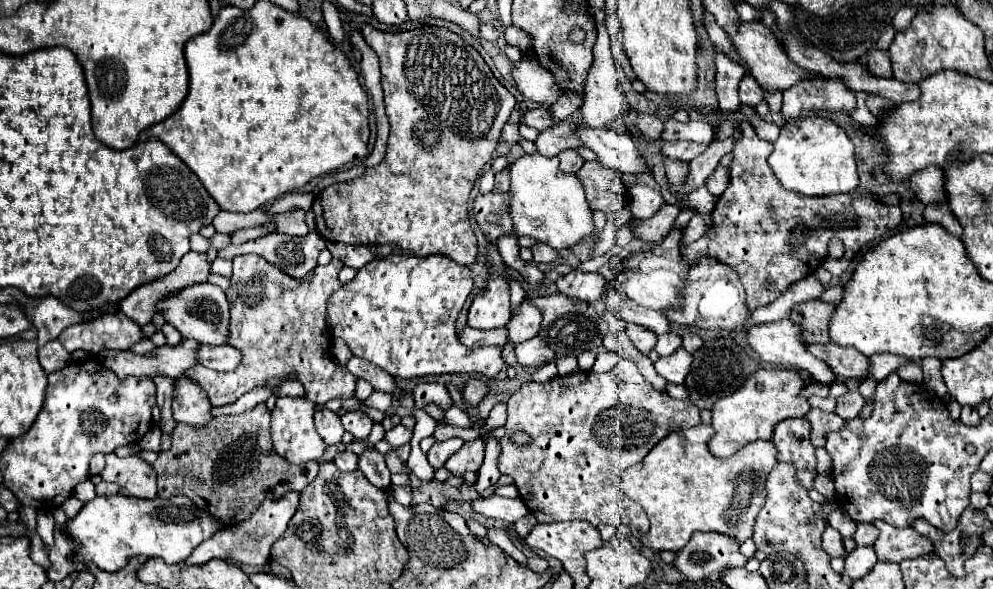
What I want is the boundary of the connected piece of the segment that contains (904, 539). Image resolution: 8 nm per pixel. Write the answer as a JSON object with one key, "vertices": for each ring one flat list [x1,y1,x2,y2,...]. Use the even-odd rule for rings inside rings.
{"vertices":[[874,522,874,526,880,530,874,550,882,562,902,562,906,558,918,558,934,550,932,542,914,528,894,528,886,522]]}

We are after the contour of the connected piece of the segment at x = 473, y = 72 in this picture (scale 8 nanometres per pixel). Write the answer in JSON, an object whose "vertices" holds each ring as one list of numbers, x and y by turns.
{"vertices":[[364,24,362,28,364,40,372,46,372,50,378,54,380,60,380,72,382,72,382,90,384,90,384,104,386,104,386,116,390,120,390,136,388,136,388,150,384,160,374,166,368,168,360,178,354,178,350,182,338,182,328,186,326,190,320,192,320,196,314,200,314,214,316,214,316,228,318,232,330,240,330,242,344,242,344,244,388,244,394,242,400,246,400,250,404,252,412,252,414,256,432,256,432,254,442,254,452,258,458,264,470,266,476,260,476,236,472,232,470,226,470,218,468,218,468,198,470,198,470,190,474,188,474,180,478,178,478,172,482,170,484,164,488,164,492,160,494,148,498,144,500,138,500,130,502,126,508,122,510,112,516,106,514,96,496,80,496,76,492,74,492,70,488,68,488,64,484,62,484,58,470,46,466,44,458,34,450,32,448,28,440,28,440,26,420,26,414,30,404,30,404,32,382,32,376,28,370,28,368,24]]}

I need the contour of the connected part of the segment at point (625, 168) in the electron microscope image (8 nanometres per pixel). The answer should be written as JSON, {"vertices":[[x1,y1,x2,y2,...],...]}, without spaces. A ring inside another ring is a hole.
{"vertices":[[624,124,612,126,610,130,580,126,578,128,578,136,586,144,586,148,590,148,590,150,594,150,598,154,598,160,604,166,608,166,608,168,612,168,616,172,622,172,622,174,644,174,644,172,652,172,652,170,648,170,648,162,638,154,638,148,636,148,636,144,632,140,632,134,628,132,628,128]]}

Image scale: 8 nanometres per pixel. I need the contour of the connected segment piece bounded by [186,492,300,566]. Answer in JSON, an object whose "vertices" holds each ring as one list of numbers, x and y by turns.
{"vertices":[[290,492,284,494,278,500,264,500,260,504,260,508,244,522,234,524,222,532,216,532,210,540,204,540,186,560,188,566,200,566,206,564,212,558,220,558,220,560,234,560,234,562,242,562,242,564,250,564,250,566,264,566,270,558,270,548,272,544,284,534,290,518,294,516,296,508,300,502,300,492]]}

